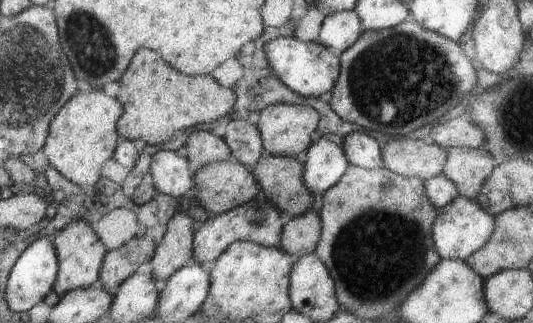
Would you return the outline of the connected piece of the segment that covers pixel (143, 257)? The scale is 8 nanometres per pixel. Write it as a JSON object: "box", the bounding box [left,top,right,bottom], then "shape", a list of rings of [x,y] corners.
{"box":[99,236,158,295],"shape":[[[138,236],[118,250],[108,251],[100,271],[99,286],[115,295],[126,279],[140,266],[151,262],[158,244],[148,236]]]}

